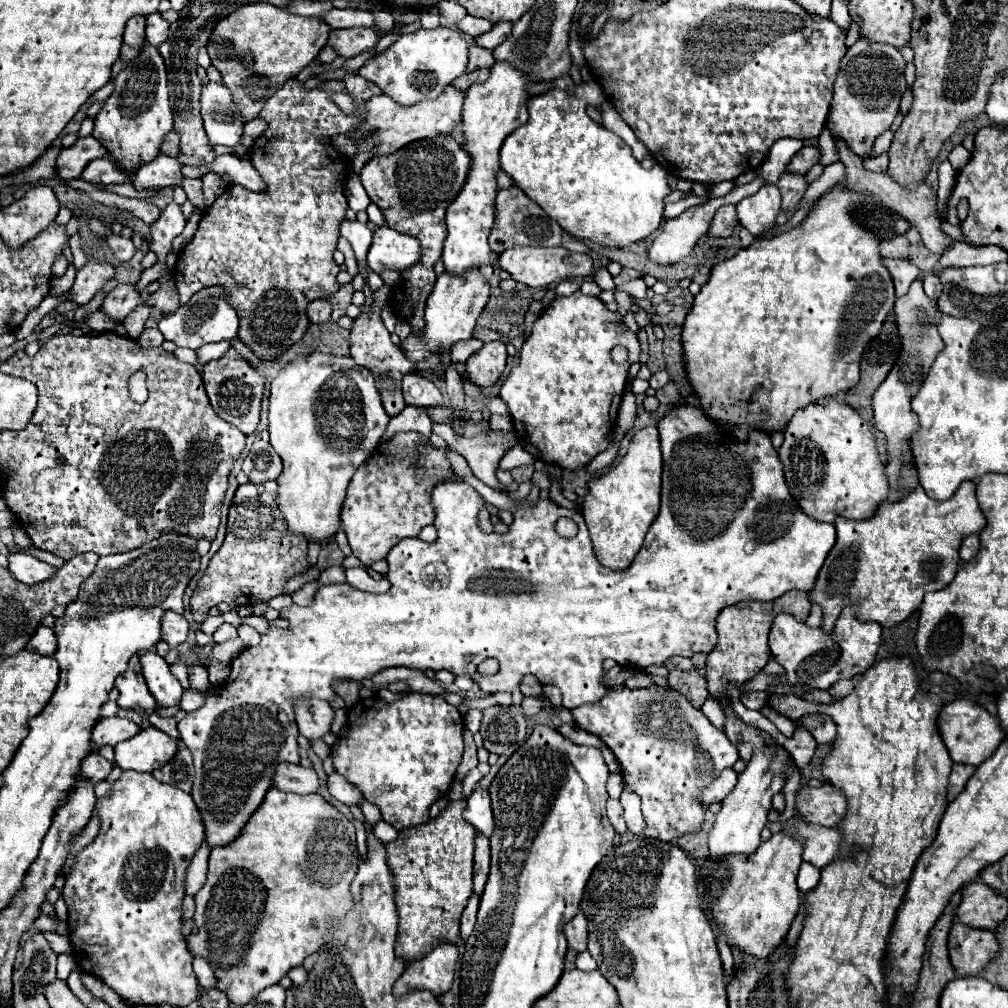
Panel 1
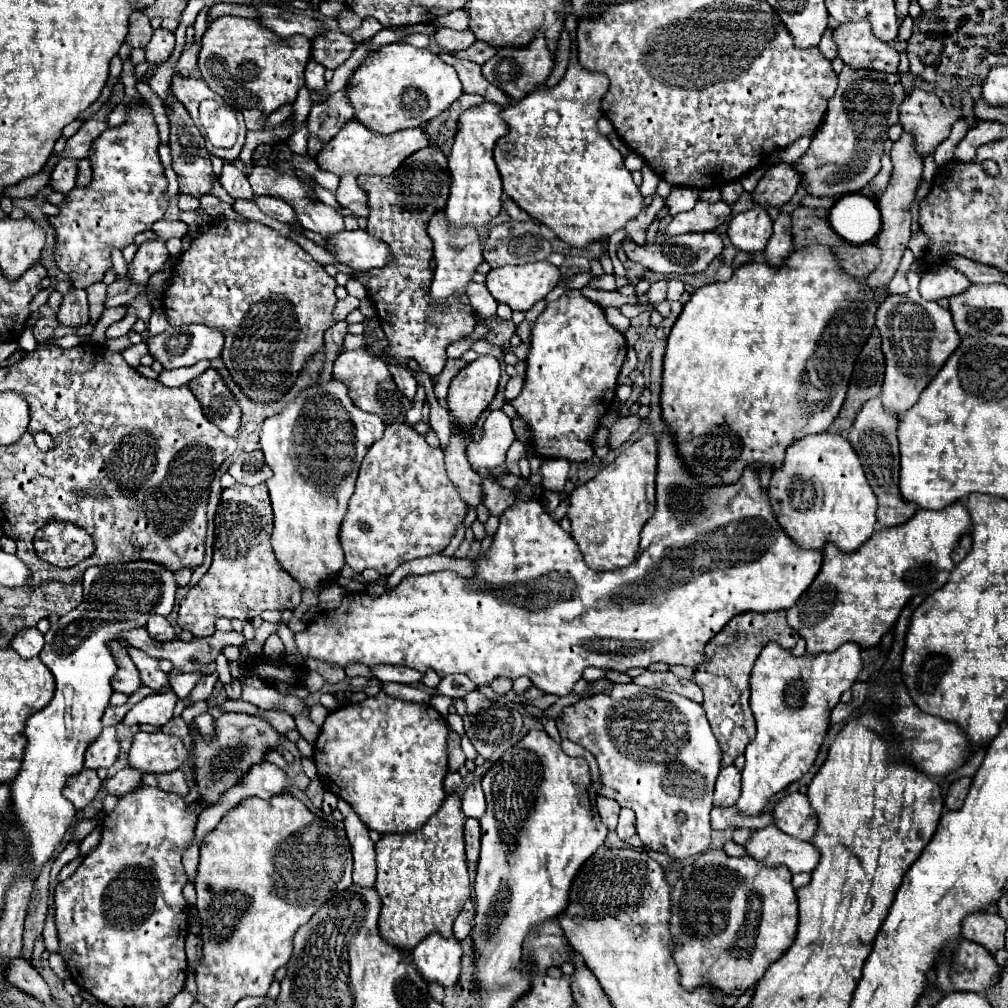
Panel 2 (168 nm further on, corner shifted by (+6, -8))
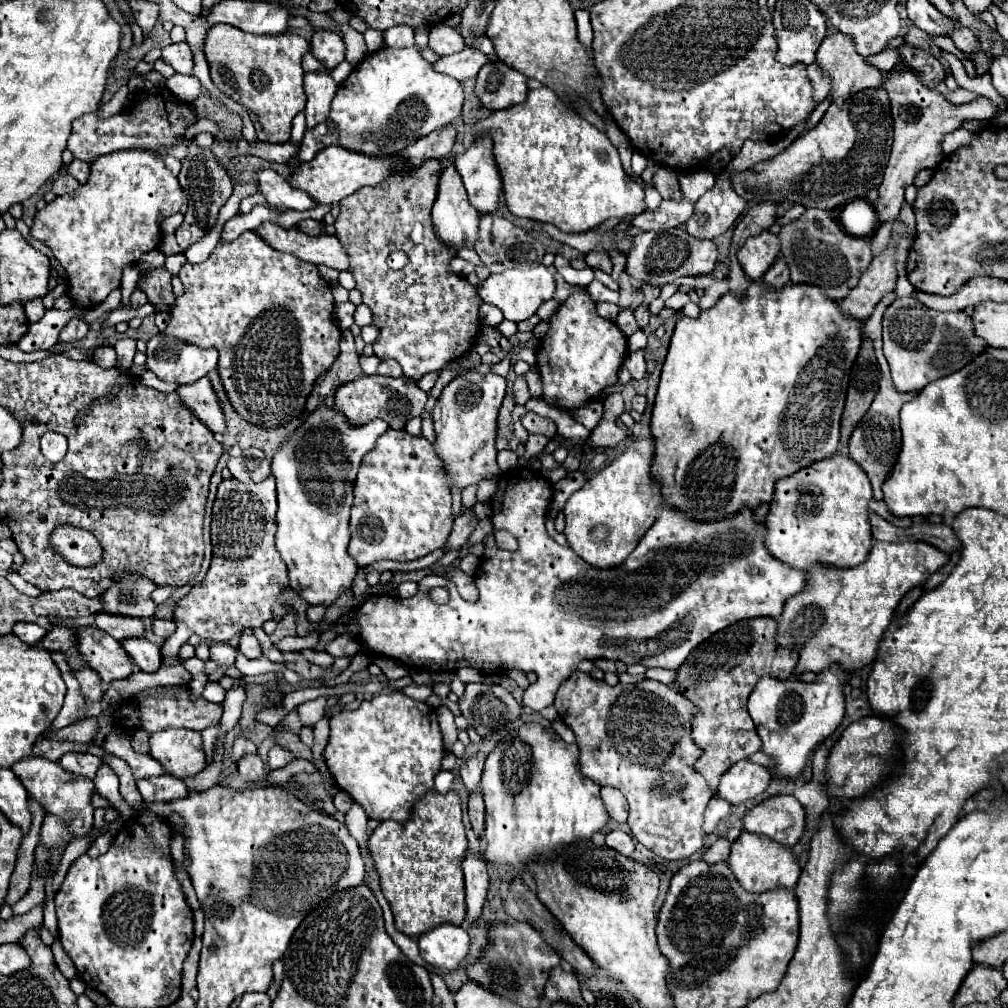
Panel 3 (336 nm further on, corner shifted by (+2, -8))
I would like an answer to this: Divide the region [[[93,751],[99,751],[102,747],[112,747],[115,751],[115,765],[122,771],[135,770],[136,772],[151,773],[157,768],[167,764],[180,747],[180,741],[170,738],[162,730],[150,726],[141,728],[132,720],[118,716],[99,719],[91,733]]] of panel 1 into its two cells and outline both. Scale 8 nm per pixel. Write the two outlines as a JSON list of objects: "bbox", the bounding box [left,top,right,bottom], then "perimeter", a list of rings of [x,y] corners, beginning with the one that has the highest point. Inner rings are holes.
[{"bbox":[91,716,141,751],"perimeter":[[[118,716],[99,719],[91,733],[93,751],[99,751],[102,747],[112,747],[113,749],[118,743],[138,734],[140,729],[141,727],[132,720]]]},{"bbox":[113,726,180,773],"perimeter":[[[155,726],[141,728],[138,734],[113,748],[115,765],[122,771],[151,773],[167,764],[180,745],[180,741],[170,738]]]}]

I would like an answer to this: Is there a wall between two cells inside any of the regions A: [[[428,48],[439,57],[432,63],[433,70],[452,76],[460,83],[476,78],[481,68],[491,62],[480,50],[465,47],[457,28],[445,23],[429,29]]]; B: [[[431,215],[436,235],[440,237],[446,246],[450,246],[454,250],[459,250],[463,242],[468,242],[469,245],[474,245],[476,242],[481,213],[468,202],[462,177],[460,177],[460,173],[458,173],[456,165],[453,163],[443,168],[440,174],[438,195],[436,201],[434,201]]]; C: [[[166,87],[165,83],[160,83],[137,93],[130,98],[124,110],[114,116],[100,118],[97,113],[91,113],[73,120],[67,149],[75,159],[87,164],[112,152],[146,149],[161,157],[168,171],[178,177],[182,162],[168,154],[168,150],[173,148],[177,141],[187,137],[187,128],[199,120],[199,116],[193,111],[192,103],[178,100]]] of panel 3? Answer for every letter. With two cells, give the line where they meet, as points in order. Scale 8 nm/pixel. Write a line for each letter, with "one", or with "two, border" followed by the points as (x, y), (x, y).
A: two, border (465, 47), (460, 51), (439, 57)
B: one
C: one

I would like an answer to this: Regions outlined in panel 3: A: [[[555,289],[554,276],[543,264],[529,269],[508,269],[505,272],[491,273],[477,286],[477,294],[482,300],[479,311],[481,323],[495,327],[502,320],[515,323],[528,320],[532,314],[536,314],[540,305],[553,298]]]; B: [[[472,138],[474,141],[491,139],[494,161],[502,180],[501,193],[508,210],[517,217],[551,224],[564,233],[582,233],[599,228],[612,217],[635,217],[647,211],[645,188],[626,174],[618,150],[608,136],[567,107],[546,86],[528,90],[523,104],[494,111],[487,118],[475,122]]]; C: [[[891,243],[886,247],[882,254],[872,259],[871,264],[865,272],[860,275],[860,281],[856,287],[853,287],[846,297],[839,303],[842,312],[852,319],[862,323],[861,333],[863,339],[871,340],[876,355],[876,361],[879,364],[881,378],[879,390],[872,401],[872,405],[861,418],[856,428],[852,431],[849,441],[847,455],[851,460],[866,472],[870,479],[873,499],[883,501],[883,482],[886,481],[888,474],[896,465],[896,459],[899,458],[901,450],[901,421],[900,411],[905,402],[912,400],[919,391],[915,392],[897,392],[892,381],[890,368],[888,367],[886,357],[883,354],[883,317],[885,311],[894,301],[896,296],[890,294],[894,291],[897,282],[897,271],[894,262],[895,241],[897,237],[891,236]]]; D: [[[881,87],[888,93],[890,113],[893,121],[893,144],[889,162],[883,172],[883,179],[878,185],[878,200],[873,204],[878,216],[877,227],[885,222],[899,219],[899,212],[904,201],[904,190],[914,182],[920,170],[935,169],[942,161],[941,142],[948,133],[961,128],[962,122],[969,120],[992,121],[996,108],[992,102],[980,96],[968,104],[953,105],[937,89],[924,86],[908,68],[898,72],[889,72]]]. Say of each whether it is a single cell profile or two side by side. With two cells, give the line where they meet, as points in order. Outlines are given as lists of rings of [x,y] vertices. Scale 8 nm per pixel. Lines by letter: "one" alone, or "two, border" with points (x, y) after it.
A: two, border (482, 302), (494, 305), (505, 319)
B: one
C: two, border (889, 294), (873, 308), (871, 314), (862, 323)
D: one

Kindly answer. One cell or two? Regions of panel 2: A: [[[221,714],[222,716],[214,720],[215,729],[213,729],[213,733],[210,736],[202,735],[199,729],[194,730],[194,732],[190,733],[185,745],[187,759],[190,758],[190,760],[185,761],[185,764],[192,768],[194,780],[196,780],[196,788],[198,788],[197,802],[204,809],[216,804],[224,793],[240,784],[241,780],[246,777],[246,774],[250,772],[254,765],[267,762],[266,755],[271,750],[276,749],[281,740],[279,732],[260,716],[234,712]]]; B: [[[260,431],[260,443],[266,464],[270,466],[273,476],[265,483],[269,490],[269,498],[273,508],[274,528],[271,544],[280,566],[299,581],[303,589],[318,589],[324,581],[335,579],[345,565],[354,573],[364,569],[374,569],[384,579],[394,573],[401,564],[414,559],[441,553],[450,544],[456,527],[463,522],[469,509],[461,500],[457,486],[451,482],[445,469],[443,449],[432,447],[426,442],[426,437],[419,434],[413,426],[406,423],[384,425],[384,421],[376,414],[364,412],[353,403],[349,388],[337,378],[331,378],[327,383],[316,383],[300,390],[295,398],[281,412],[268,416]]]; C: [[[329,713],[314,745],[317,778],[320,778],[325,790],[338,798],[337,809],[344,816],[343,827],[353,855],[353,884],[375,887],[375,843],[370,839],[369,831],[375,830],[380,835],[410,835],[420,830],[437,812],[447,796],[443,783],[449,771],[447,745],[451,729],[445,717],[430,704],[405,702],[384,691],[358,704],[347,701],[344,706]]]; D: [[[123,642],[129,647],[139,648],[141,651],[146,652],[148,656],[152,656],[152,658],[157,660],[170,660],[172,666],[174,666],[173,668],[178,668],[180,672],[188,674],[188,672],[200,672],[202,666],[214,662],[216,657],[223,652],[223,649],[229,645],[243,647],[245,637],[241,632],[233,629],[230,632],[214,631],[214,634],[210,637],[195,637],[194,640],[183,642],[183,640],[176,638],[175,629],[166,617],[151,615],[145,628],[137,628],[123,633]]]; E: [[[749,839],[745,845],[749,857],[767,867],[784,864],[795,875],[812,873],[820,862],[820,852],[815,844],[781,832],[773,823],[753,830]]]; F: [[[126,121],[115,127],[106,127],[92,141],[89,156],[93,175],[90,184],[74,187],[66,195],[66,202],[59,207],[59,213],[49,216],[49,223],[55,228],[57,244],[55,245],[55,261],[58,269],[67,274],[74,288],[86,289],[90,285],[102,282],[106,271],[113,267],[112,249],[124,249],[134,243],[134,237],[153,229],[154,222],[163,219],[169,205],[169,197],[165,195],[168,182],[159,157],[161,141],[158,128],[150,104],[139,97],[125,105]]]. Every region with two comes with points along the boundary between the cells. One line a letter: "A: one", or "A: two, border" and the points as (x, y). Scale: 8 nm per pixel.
A: one
B: two, border (385, 425), (383, 433), (361, 459), (353, 491), (339, 524), (338, 541), (345, 564)
C: two, border (338, 799), (343, 799), (369, 830)
D: two, border (145, 628), (147, 633), (157, 641), (176, 639)
E: one
F: one

